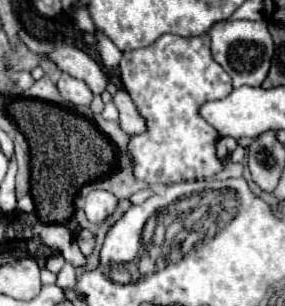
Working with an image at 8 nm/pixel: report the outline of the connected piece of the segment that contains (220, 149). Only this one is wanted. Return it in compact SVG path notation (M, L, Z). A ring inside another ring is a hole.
M221 137L221 141L217 143L217 155L221 159L225 159L235 147L237 147L237 141L233 137Z

